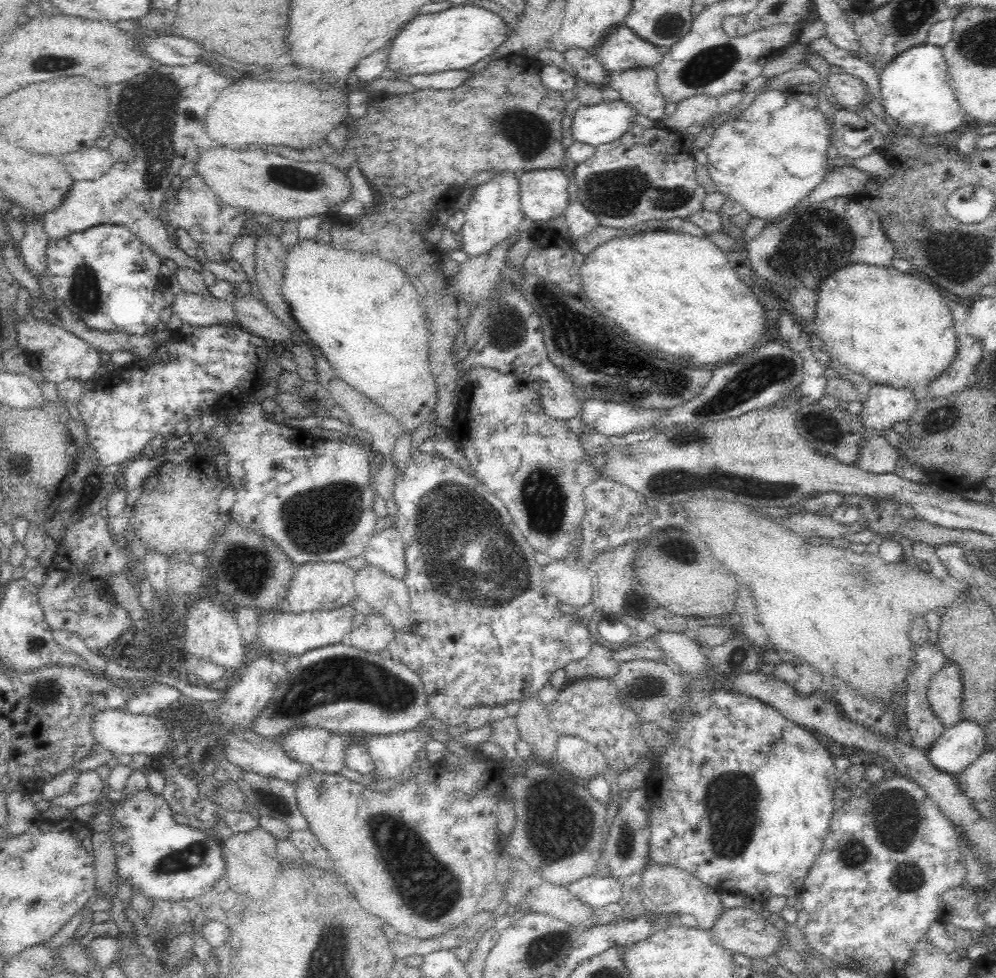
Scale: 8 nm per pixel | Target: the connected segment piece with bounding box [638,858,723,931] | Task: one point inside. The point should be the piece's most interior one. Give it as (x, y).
(664, 889)

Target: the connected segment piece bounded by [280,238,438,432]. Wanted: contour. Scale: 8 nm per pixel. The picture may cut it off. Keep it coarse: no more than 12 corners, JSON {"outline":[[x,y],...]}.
{"outline":[[316,238],[280,295],[338,379],[435,410],[426,318],[398,266]]}

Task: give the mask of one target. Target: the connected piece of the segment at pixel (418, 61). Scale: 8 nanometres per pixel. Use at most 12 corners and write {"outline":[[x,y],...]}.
{"outline":[[466,4],[407,21],[388,45],[402,78],[464,70],[499,48],[499,15]]}

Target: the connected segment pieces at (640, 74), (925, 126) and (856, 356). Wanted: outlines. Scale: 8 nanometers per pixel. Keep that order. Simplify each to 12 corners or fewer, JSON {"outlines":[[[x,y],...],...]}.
{"outlines":[[[655,69],[609,75],[607,86],[654,121],[665,104]],[[906,49],[879,73],[880,104],[912,136],[966,127],[943,49]],[[830,273],[811,329],[876,385],[916,388],[955,361],[930,282]]]}

